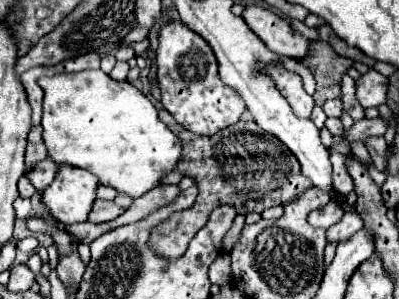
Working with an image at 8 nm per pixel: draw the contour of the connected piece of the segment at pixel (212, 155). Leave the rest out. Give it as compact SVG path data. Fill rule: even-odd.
M159 111L159 119L181 139L181 161L175 171L195 179L199 189L199 205L211 207L231 205L237 213L263 213L275 205L287 205L311 187L311 181L301 175L301 165L277 137L261 131L253 121L239 121L211 137L201 137L183 129L167 111Z

